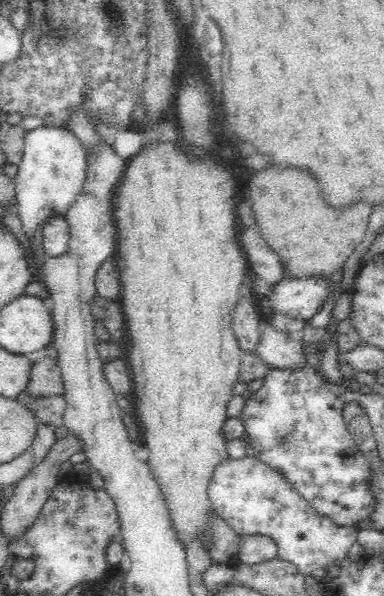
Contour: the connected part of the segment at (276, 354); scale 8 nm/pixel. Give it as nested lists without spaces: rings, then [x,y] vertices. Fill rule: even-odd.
[[[265,318],[259,321],[260,334],[255,354],[276,370],[307,370],[302,343],[289,337],[287,331],[278,332],[271,321]]]

